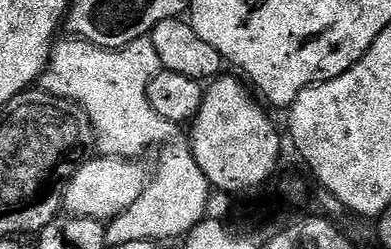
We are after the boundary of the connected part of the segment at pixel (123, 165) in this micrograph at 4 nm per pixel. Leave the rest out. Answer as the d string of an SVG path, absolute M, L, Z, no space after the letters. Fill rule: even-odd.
M89 158L68 182L68 187L64 190L63 210L74 219L111 221L118 218L130 209L130 205L134 205L134 201L138 201L138 197L142 197L150 178L149 172L144 172L142 164L134 159Z

